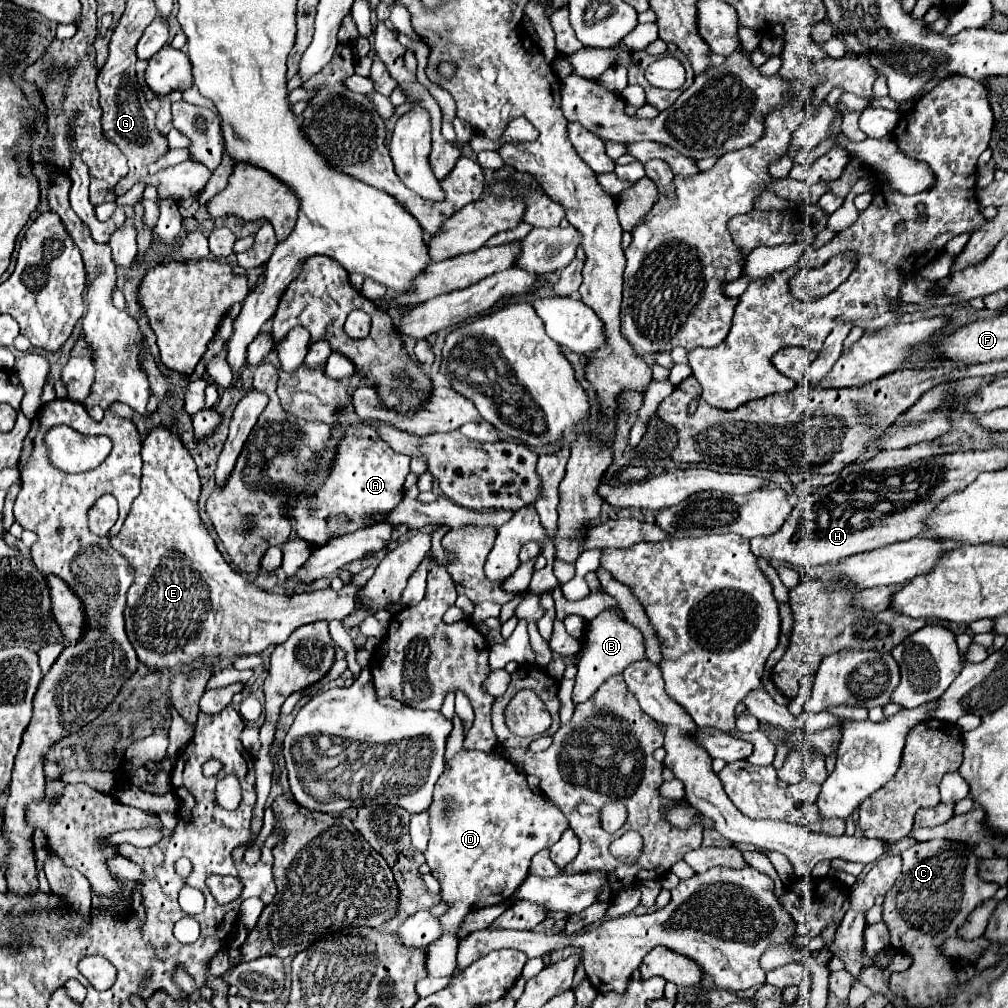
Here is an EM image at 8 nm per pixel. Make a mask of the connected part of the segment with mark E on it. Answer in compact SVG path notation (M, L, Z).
M161 423L155 427L147 425L147 437L143 441L143 477L141 495L133 501L131 513L123 523L123 529L113 537L113 547L129 559L135 569L133 585L127 591L125 607L125 627L127 637L137 653L137 659L147 667L181 667L191 665L199 655L211 657L233 657L233 655L253 655L261 653L269 645L279 645L301 625L315 621L343 621L347 615L363 609L365 603L359 599L361 587L353 581L345 583L341 591L317 589L297 593L289 599L279 593L261 591L253 587L243 575L233 571L223 555L217 551L215 541L199 519L199 493L201 483L193 463L193 457L183 447L181 439L173 431L165 429Z

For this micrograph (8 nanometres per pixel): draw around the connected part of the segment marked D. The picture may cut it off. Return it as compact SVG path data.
M461 749L447 763L445 773L437 781L433 803L429 805L429 827L431 835L429 835L429 845L425 849L425 859L433 871L433 877L441 881L441 899L451 907L445 915L439 917L445 935L437 943L431 943L427 947L425 965L431 977L451 977L457 969L455 963L457 937L451 925L461 925L463 917L479 905L487 907L507 901L529 875L529 863L533 855L539 853L541 849L549 849L559 841L561 833L567 829L567 819L551 799L533 793L527 787L525 775L517 771L517 767L511 765L507 759L497 757L495 753Z

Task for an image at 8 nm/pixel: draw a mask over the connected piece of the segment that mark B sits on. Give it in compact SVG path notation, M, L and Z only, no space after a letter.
M607 607L593 621L589 621L585 641L587 641L585 653L579 663L579 671L577 671L575 687L573 687L573 695L571 695L573 703L587 701L609 675L623 673L625 667L629 667L631 663L645 659L645 645L643 645L641 631L637 627L633 627L631 623L619 619L619 615L613 607Z

